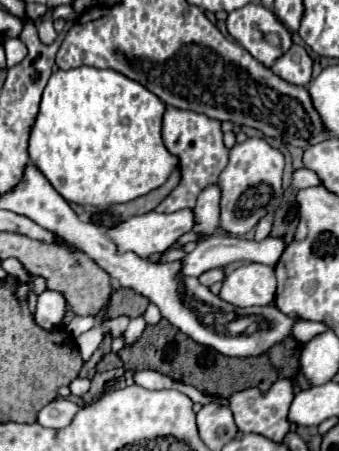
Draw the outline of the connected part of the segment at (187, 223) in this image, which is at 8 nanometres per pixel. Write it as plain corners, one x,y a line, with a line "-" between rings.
182,209
182,211
176,211
176,213
170,213
170,215
164,215
164,213
146,213
146,215
138,215
138,217
132,217
124,223
120,223
118,227
112,227
108,229
108,235
112,237
112,241
118,245
118,251
124,253
124,251
132,251
140,257
150,257
152,253
164,253
168,247
172,247
172,243
176,243
184,233
190,233
192,227
194,227
194,215
192,215
192,209

